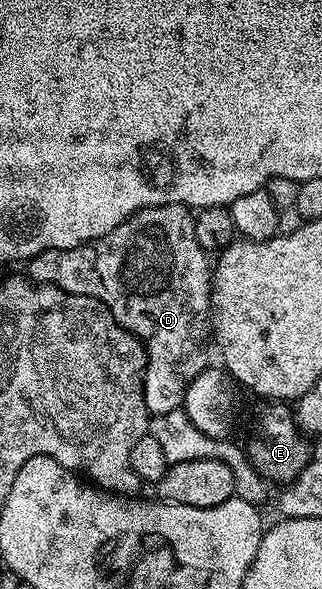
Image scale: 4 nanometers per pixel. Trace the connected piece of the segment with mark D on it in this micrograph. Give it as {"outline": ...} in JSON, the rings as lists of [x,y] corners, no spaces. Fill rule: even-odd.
{"outline":[[[178,203],[163,205],[162,207],[148,207],[142,211],[135,212],[129,219],[124,219],[111,233],[93,240],[91,243],[85,243],[82,247],[72,247],[71,249],[51,249],[33,256],[28,260],[27,271],[28,278],[34,283],[48,283],[50,287],[58,287],[72,295],[86,295],[92,299],[98,299],[113,315],[113,319],[124,331],[129,331],[136,339],[140,339],[145,346],[145,374],[141,380],[141,389],[145,404],[149,410],[150,416],[162,415],[178,410],[185,402],[185,394],[188,386],[191,385],[201,371],[207,367],[205,362],[205,342],[208,344],[211,339],[211,316],[209,314],[209,289],[211,286],[211,259],[210,256],[195,241],[195,225],[193,224],[195,215],[192,210]]]}

